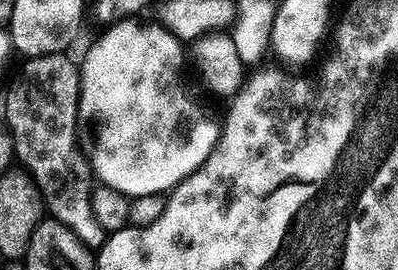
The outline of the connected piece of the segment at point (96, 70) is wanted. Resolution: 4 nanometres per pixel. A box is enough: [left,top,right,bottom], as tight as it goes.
[79,23,217,198]

